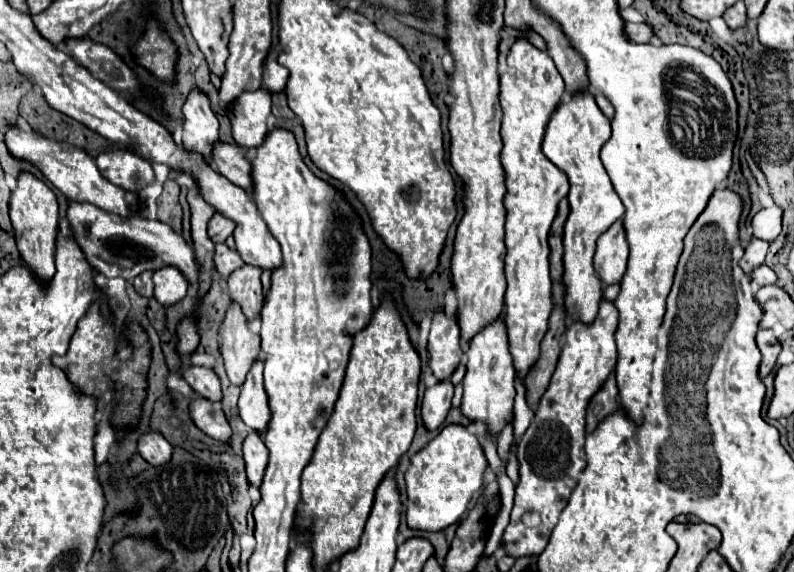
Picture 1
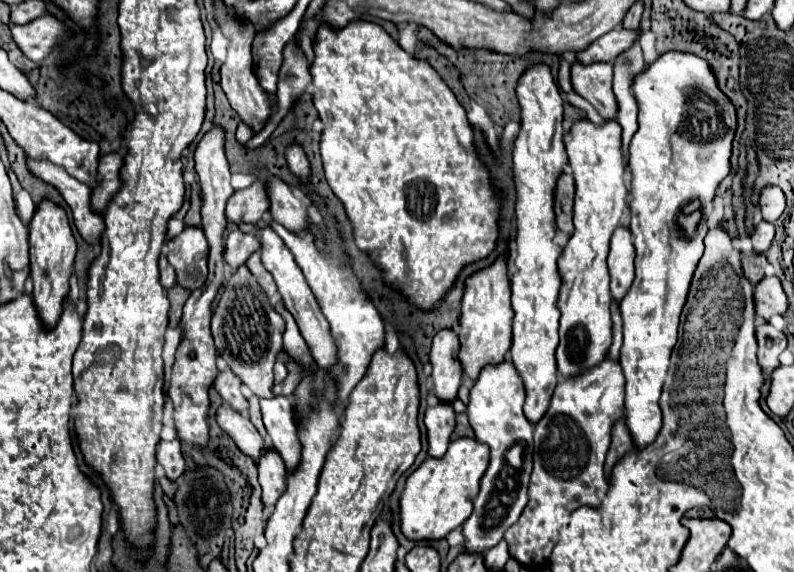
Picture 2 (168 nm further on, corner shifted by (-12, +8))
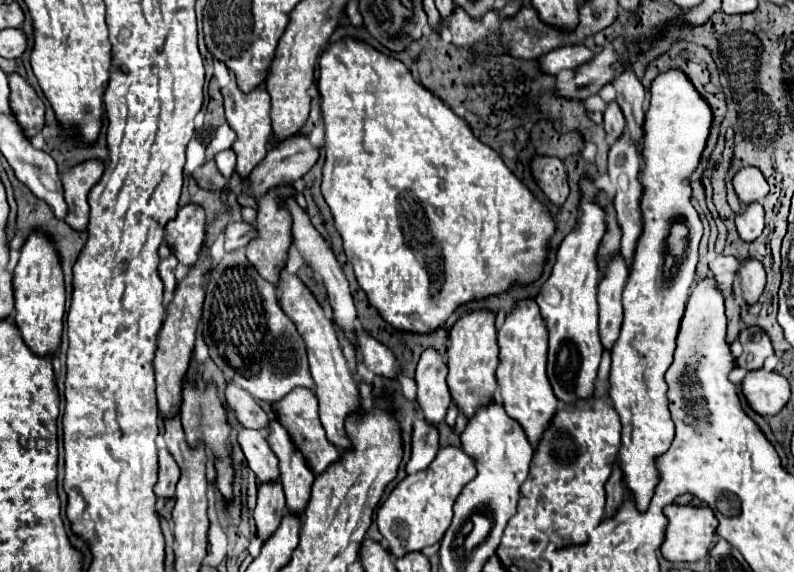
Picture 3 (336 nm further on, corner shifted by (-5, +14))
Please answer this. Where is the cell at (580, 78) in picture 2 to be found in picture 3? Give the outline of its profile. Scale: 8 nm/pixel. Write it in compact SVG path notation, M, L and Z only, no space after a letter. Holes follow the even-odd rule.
M615 101L607 103L607 111L605 111L605 117L603 119L605 119L603 121L603 127L611 135L611 139L613 141L619 139L623 135L623 131L625 131L625 117L623 117L621 109L617 109L617 103Z

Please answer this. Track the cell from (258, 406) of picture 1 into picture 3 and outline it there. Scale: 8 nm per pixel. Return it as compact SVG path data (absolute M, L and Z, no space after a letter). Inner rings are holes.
M279 421L269 423L269 437L267 439L269 439L273 453L279 459L279 471L281 471L279 481L285 491L287 513L301 517L303 509L309 501L315 475Z

